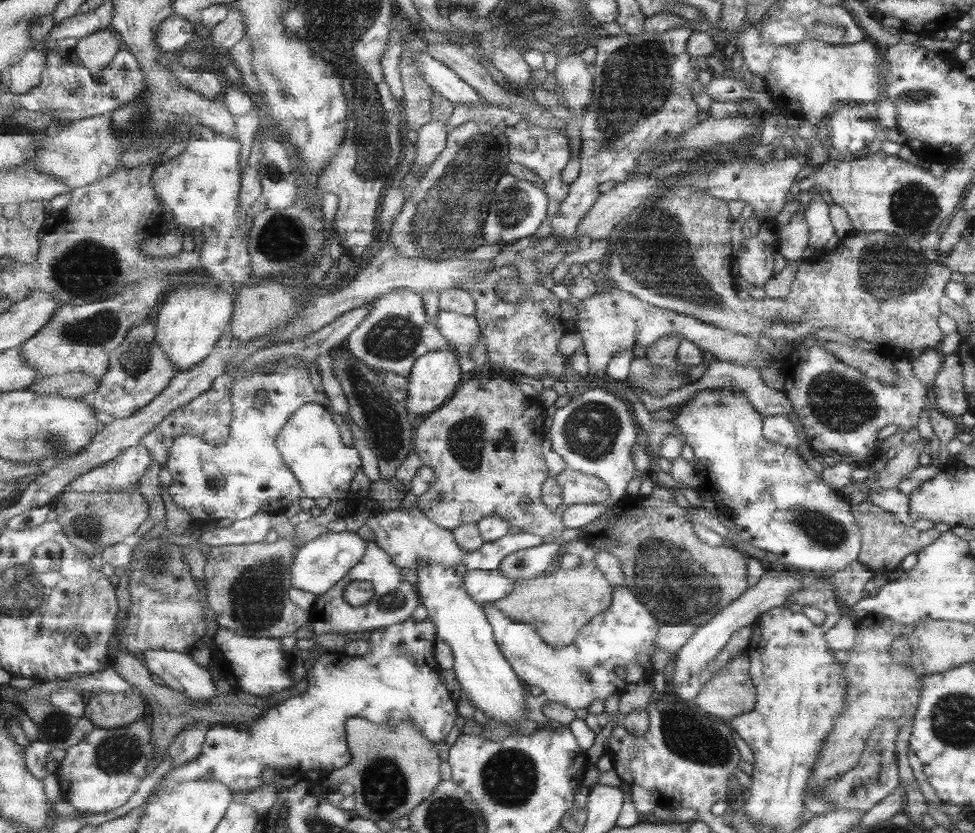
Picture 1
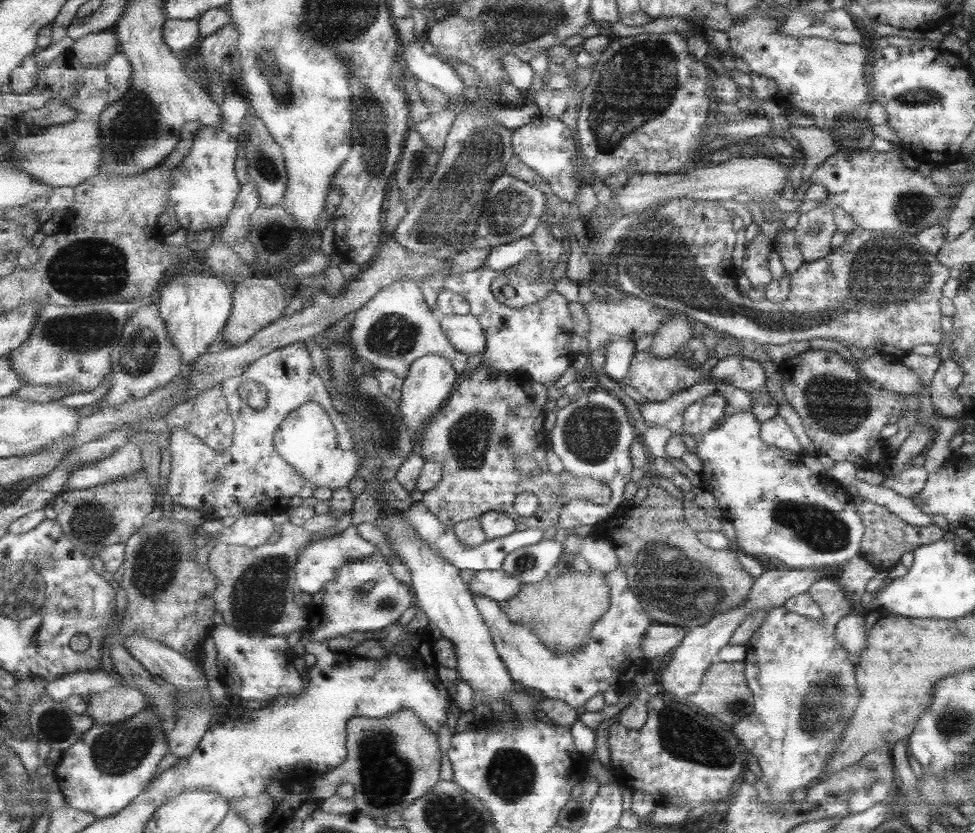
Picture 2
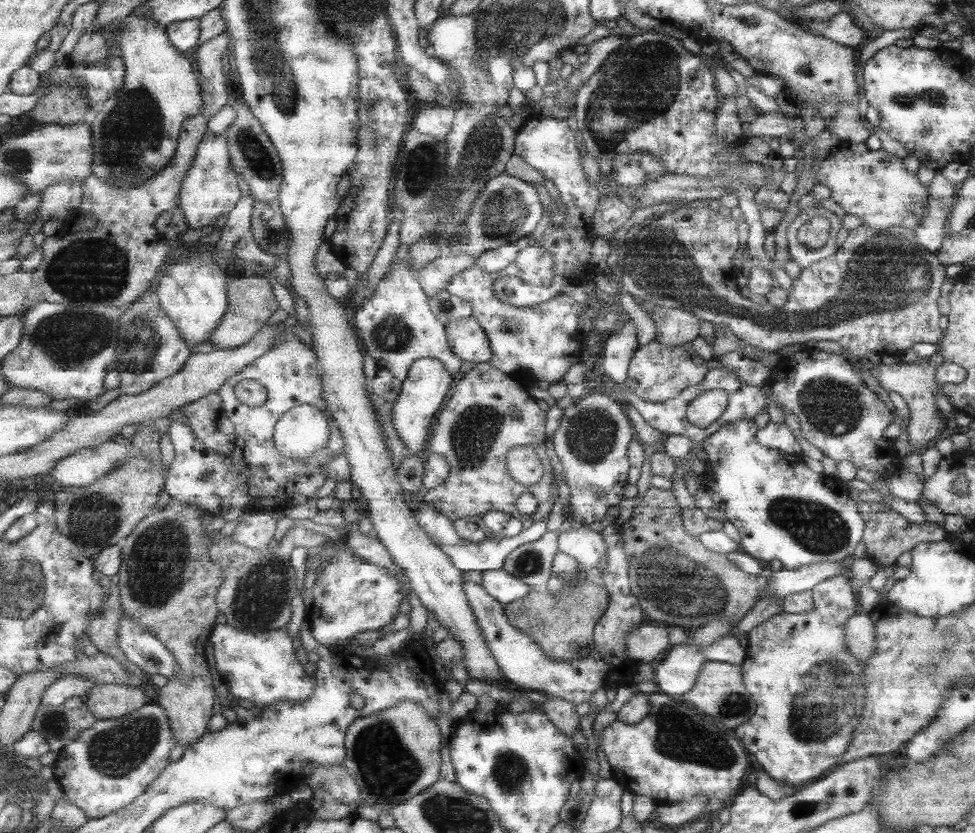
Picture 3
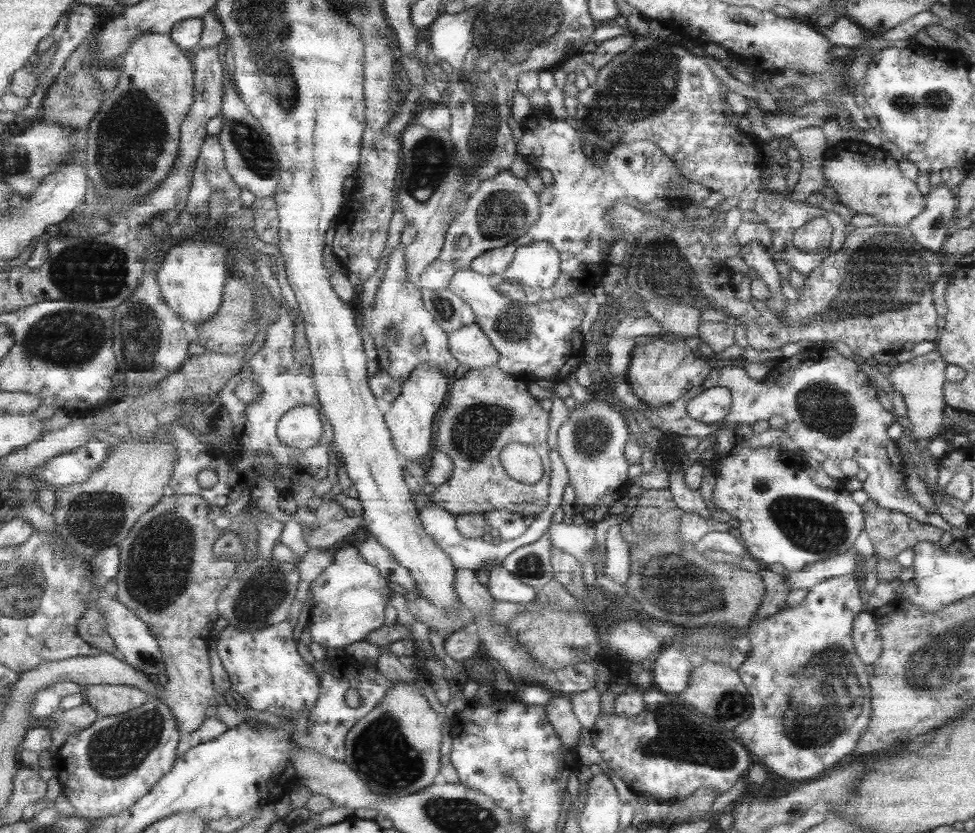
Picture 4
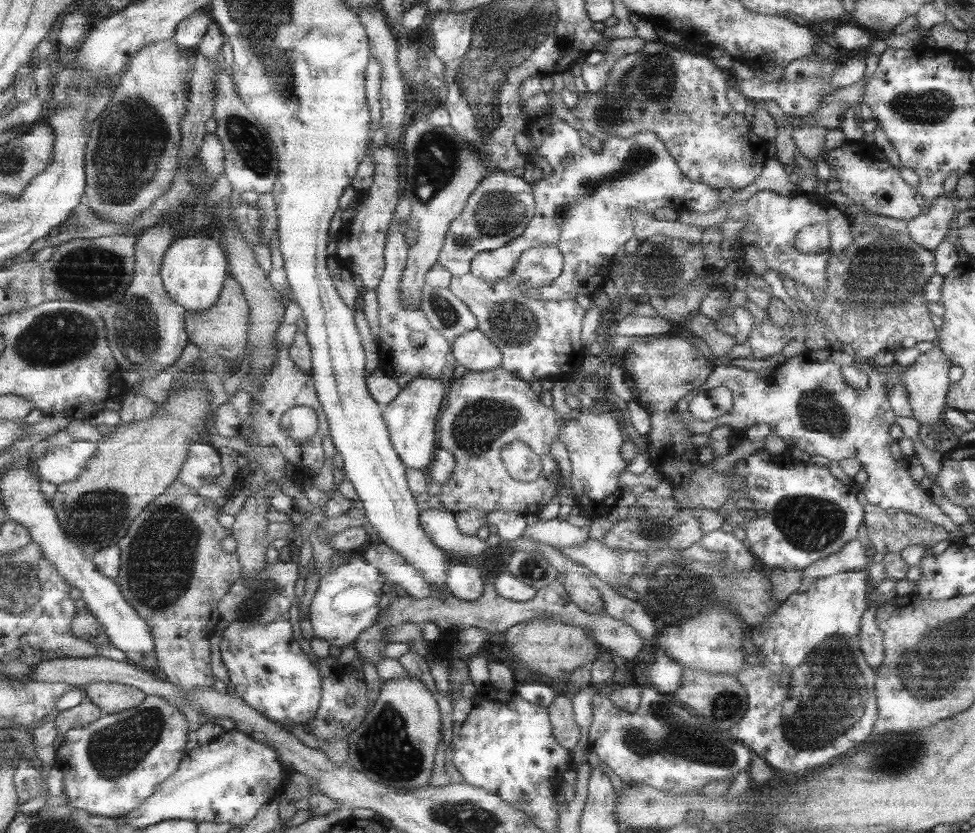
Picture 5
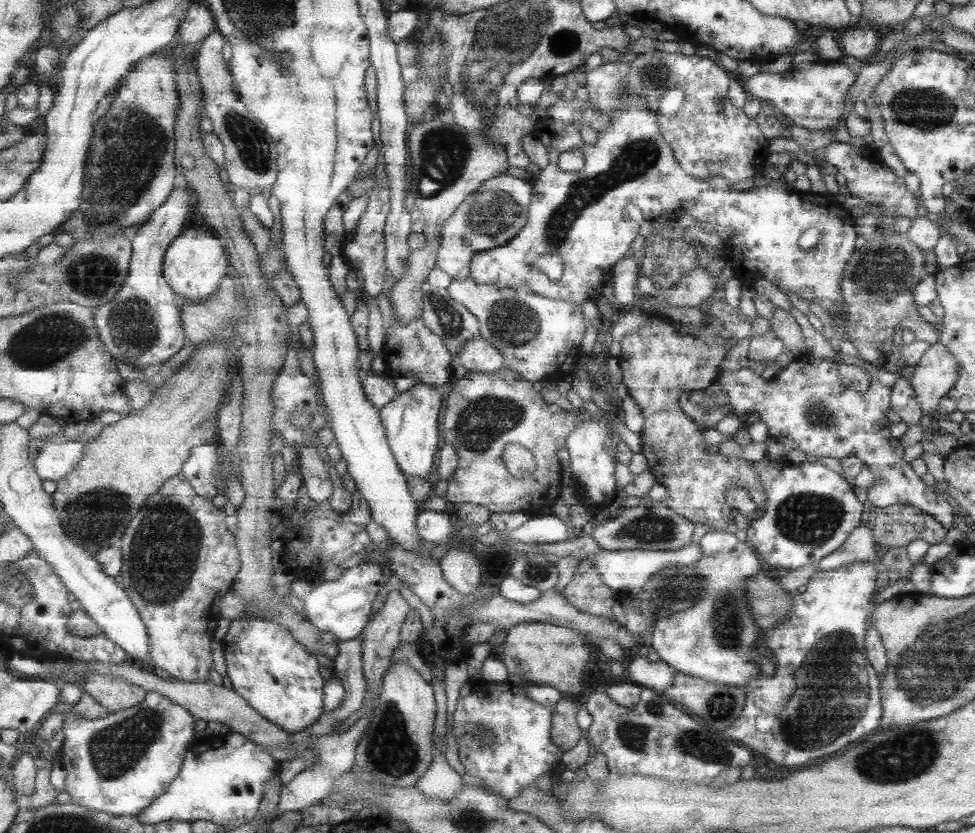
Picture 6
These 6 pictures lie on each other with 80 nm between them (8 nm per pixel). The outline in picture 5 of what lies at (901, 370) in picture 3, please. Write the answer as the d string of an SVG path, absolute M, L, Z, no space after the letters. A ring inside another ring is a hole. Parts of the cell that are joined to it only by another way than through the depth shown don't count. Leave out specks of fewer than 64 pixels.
M936 344L928 352L920 354L915 358L915 362L911 366L905 367L905 372L899 376L899 383L907 392L907 403L911 409L913 419L919 425L935 424L941 416L941 410L946 408L944 403L946 394L949 390L949 368L951 363L945 358L945 354L941 353L941 349Z

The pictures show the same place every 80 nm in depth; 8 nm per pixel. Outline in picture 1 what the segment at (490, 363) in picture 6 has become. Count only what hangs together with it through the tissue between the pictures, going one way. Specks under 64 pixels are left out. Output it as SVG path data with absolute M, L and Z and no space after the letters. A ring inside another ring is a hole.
M442 310L435 325L453 348L473 348L479 337L483 337L481 325L475 316Z

